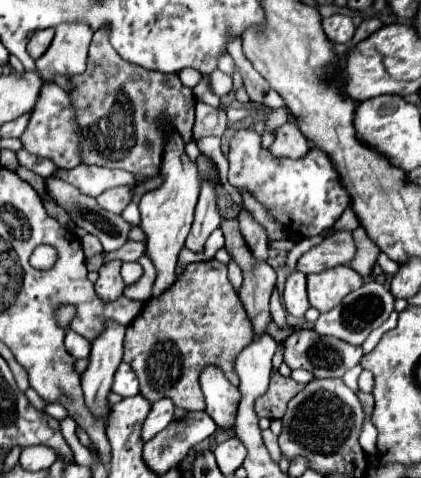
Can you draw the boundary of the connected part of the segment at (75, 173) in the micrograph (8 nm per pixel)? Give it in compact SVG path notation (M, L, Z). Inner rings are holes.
M79 165L69 171L57 169L53 175L57 179L67 181L69 185L77 187L83 195L97 197L109 187L119 187L119 185L135 185L137 179L133 173L127 173L123 169L107 169L107 167L97 167L97 165Z

